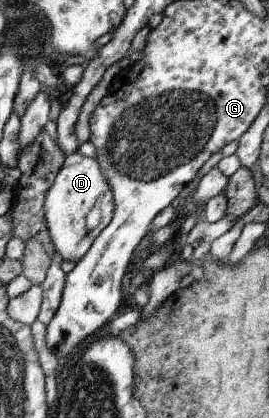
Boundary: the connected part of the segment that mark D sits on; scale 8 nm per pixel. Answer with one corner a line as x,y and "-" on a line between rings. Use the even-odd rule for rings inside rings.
77,150
65,156
62,167
56,173
54,183
44,199
44,218
48,236
56,253
64,259
77,263
89,251
93,241
109,225
114,214
114,197
110,185
95,157
-
99,207
99,223
89,227
89,213

